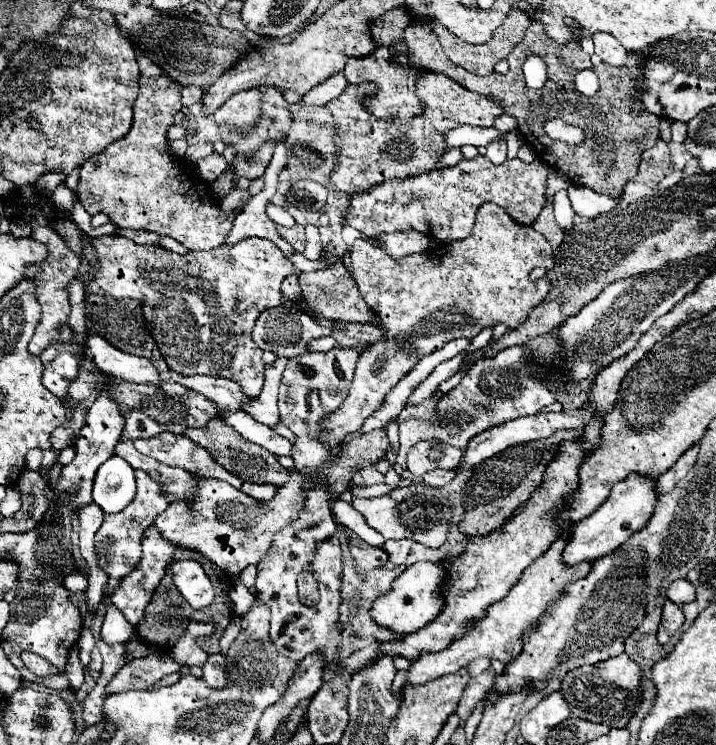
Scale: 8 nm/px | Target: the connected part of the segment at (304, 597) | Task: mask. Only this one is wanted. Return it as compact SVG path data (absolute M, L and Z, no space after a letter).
M300 573L298 575L298 599L302 605L316 605L318 603L318 587L312 575Z

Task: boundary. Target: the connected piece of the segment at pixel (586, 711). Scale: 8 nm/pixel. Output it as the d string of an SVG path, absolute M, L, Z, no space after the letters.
M622 653L598 665L584 665L570 671L564 677L560 691L566 703L570 705L570 711L574 717L622 729L628 725L630 715L634 715L634 709L638 707L640 679L642 679L640 665L634 659L630 659L626 653Z

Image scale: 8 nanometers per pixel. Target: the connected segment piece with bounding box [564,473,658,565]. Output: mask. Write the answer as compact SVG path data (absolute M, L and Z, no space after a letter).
M630 473L626 481L620 481L612 487L610 497L604 501L604 505L594 511L594 515L578 521L574 525L572 539L568 541L564 549L564 561L568 565L580 563L580 561L594 561L598 557L604 557L618 549L624 541L628 541L646 521L650 521L650 513L654 513L654 505L658 501L656 493L656 479L642 477L638 473Z

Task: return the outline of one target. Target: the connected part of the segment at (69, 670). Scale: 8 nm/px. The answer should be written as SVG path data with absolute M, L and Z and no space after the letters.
M74 647L68 655L68 663L64 667L64 675L66 679L70 681L72 689L78 689L82 683L84 683L84 669L82 669L82 663L80 663L80 657L78 657L78 649Z

